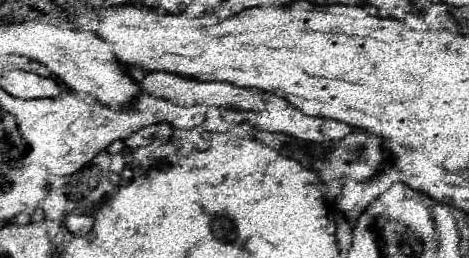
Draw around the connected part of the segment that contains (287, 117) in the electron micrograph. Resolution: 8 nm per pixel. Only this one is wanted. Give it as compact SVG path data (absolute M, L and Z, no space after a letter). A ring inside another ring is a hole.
M266 95L264 99L266 99L266 109L264 111L250 111L250 113L226 111L226 119L228 121L250 121L258 129L266 129L266 131L282 131L282 133L300 137L302 143L336 141L336 139L342 139L342 137L346 137L350 133L350 129L348 129L346 123L332 121L332 119L324 119L324 117L308 117L308 115L300 113L294 105L290 105L288 101L284 101L278 95Z

